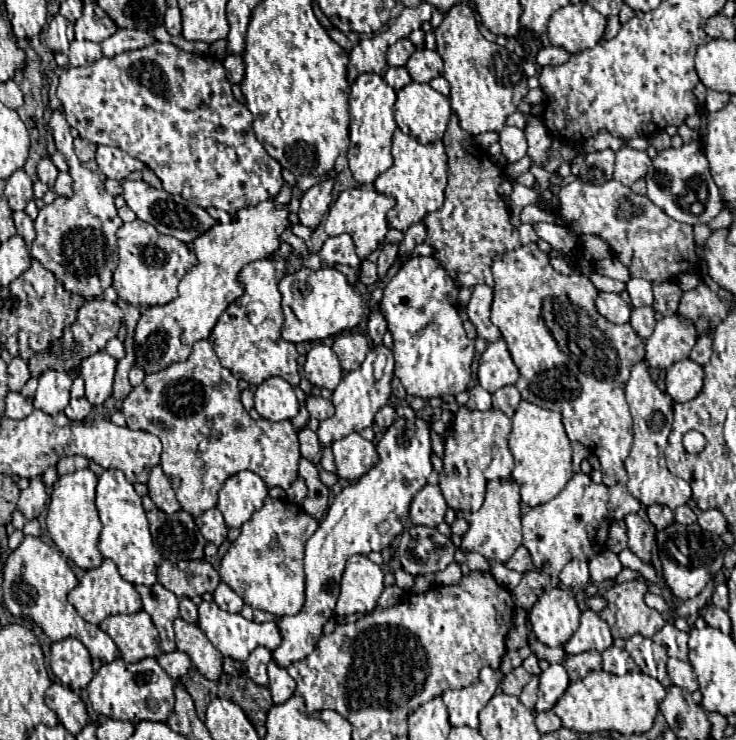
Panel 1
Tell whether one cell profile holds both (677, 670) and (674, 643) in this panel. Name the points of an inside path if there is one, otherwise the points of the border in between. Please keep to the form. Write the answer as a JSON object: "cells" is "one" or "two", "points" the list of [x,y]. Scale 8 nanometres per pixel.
{"cells":"two","points":[[668,658],[680,659],[681,661],[688,660]]}

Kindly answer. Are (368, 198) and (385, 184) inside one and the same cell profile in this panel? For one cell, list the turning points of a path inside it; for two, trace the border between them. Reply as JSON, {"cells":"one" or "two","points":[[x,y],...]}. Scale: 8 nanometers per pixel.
{"cells":"two","points":[[373,187],[377,193],[393,197],[396,201],[395,206],[386,216],[387,225],[390,228]]}

